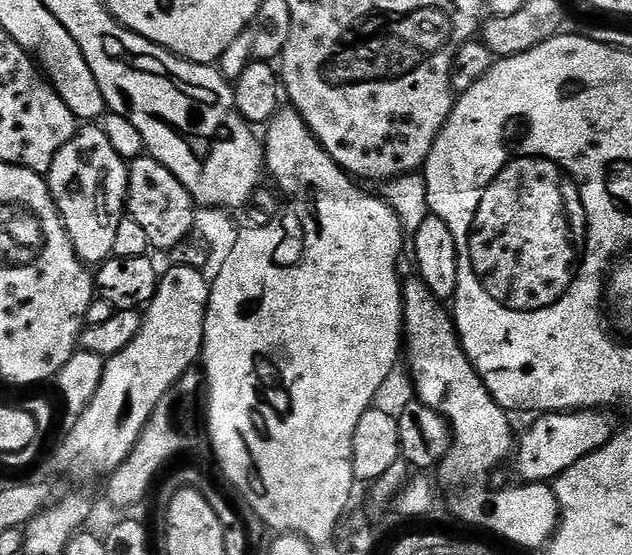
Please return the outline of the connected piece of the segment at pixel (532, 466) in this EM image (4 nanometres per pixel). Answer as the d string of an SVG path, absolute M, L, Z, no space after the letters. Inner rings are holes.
M564 411L561 414L542 414L532 419L531 426L520 435L517 447L513 456L515 462L515 472L520 477L522 483L541 482L548 483L554 481L564 474L573 464L577 464L581 459L595 453L605 446L614 437L615 428L610 420L604 415L604 411Z

